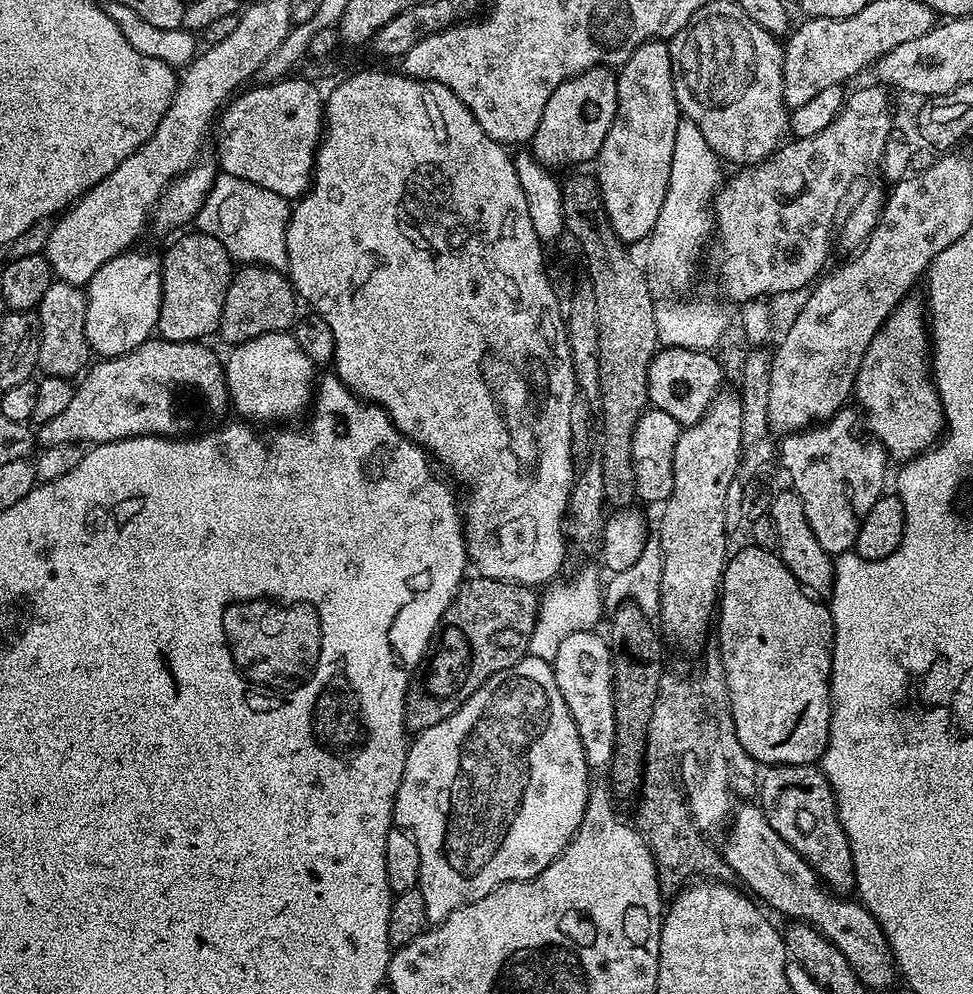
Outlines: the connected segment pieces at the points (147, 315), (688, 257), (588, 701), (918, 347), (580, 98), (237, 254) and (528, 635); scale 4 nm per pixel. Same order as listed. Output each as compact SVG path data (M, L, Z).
M129 250L121 256L110 258L94 278L90 278L86 285L86 342L97 357L111 358L125 356L130 350L145 344L153 339L160 322L160 303L162 302L162 270L164 269L161 257L152 252L136 252Z
M681 118L674 138L670 182L662 202L662 214L658 214L658 222L646 241L648 252L656 263L657 274L672 288L684 288L691 282L704 239L711 232L713 235L712 201L722 183L720 167L722 161L710 142L706 142L700 127L690 119Z
M599 631L566 634L558 645L558 654L551 660L552 673L566 698L570 718L578 726L578 734L586 746L610 746L616 737L616 715L612 697L612 649Z
M905 298L896 305L891 315L877 330L876 336L868 344L860 368L856 374L854 400L859 411L866 414L866 428L873 437L880 441L885 452L893 461L907 462L927 452L939 441L944 426L944 411L936 382L932 379L930 363L930 328L926 323L926 308L913 298Z
M597 66L572 76L550 94L542 122L538 122L538 130L530 141L531 153L549 170L568 168L571 164L584 166L587 160L588 163L595 161L614 122L617 106L616 72L611 67Z
M220 174L212 184L194 224L200 227L197 229L203 235L216 239L216 243L224 248L233 261L244 266L259 264L265 268L284 270L288 267L286 230L289 215L289 201L274 194L274 190L266 190L242 178Z
M477 575L476 580L465 579L452 605L446 610L440 621L438 635L421 663L417 673L412 677L406 694L406 714L404 726L409 733L419 734L434 726L439 720L450 718L465 704L494 674L514 666L523 656L529 655L528 643L532 641L534 626L540 609L540 596L535 587L526 584L514 584L511 580L491 580Z

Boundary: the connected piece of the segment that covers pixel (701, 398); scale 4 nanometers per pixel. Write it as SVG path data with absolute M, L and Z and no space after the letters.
M661 347L648 367L648 403L658 410L666 410L670 418L687 426L698 422L706 414L710 402L721 391L724 372L708 350Z

